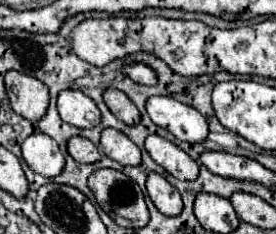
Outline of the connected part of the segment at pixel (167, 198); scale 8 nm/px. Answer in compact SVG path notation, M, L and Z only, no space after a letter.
M150 172L146 180L146 190L154 206L166 216L178 216L182 212L182 198L178 190L160 174Z

